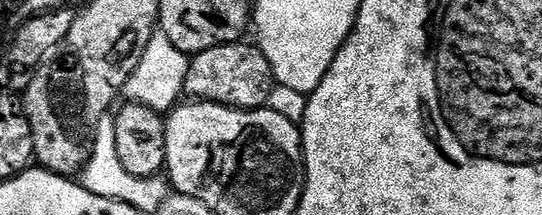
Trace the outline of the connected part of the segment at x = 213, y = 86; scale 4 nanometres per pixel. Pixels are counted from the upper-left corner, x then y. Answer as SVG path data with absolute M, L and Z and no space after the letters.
M235 41L195 54L188 62L182 93L194 101L213 101L231 109L262 109L273 84L272 68L264 52L255 44Z

